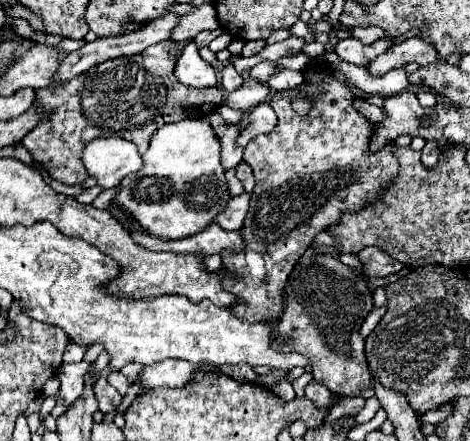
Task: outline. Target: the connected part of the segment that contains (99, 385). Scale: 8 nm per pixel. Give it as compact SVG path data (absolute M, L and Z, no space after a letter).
M99 377L95 383L95 397L99 403L99 411L103 413L111 413L119 407L121 403L121 395L107 383L105 377Z

